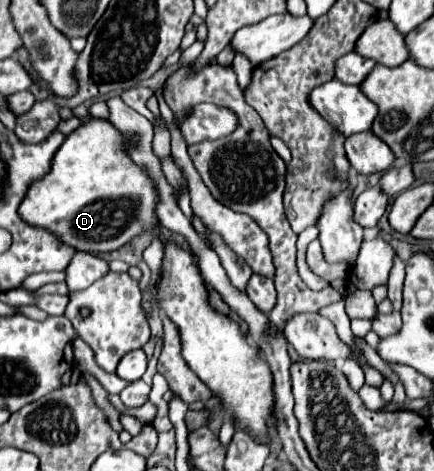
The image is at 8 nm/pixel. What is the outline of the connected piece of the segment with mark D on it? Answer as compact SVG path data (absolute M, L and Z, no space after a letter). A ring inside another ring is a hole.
M91 119L75 129L59 147L53 159L53 171L43 179L33 183L25 201L19 207L19 215L33 225L49 227L53 233L61 235L63 243L69 243L77 251L113 251L129 243L143 231L153 231L159 227L157 219L157 185L145 167L139 167L129 155L129 139L113 125L109 119Z

